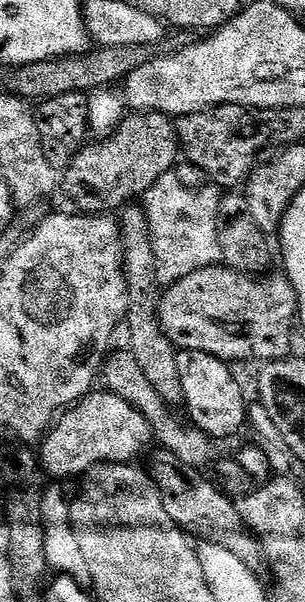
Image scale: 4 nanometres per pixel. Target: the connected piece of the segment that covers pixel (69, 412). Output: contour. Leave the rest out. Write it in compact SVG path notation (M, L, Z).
M94 390L56 417L55 423L40 441L39 461L50 481L65 482L61 480L69 480L72 476L84 477L96 464L127 464L136 461L136 456L148 444L153 443L152 426L147 422L147 418L143 418L143 414L139 414L139 410L135 410L135 406L131 406L131 402L123 402L123 398L111 394L108 390Z

